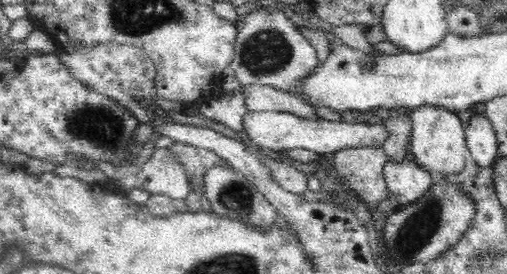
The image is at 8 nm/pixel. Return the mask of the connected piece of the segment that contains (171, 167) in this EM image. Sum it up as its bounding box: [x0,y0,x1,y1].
[122,147,191,200]

